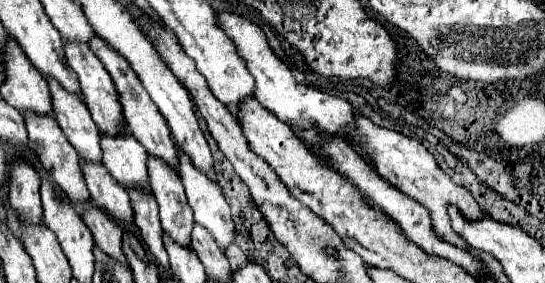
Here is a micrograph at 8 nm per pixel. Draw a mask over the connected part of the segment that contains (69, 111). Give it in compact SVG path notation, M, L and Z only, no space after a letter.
M46 76L46 82L52 98L52 116L70 144L82 158L100 162L100 130L92 122L82 98L76 98L76 94L64 90L52 76Z

